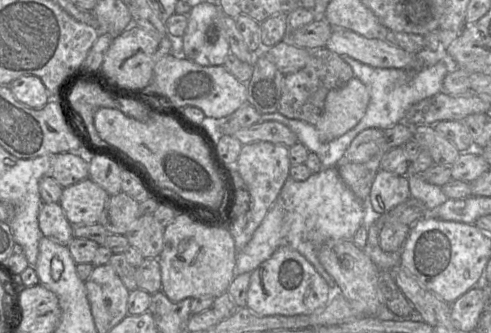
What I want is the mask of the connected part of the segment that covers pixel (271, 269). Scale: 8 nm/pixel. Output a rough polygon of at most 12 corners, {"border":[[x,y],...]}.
{"border":[[281,246],[251,273],[247,306],[262,316],[311,314],[329,284]]}

